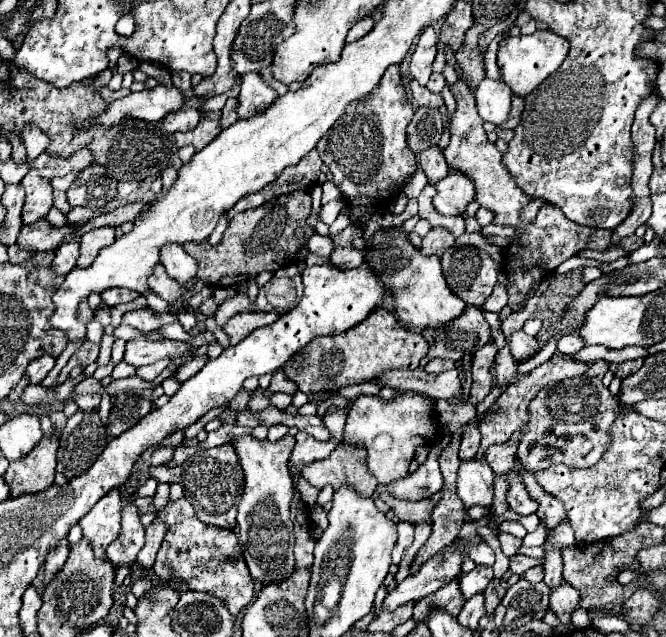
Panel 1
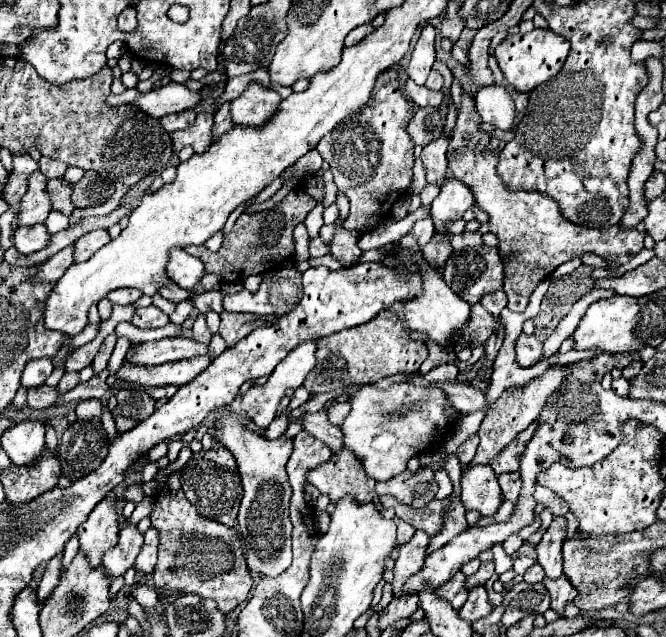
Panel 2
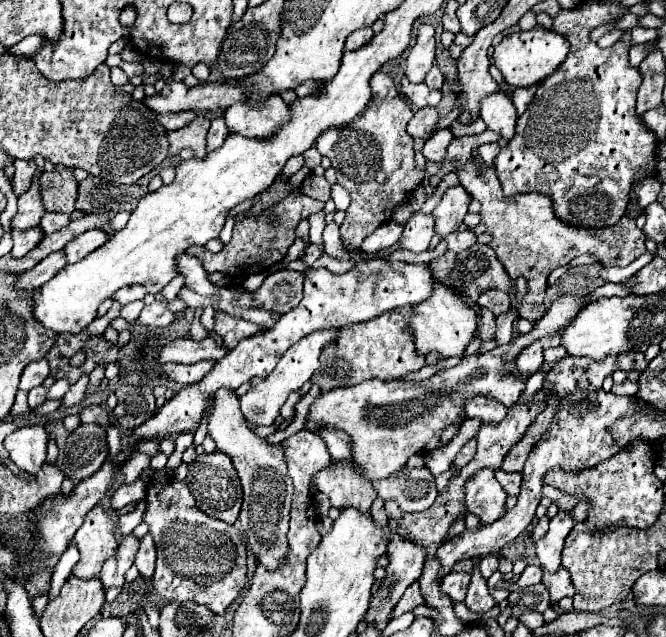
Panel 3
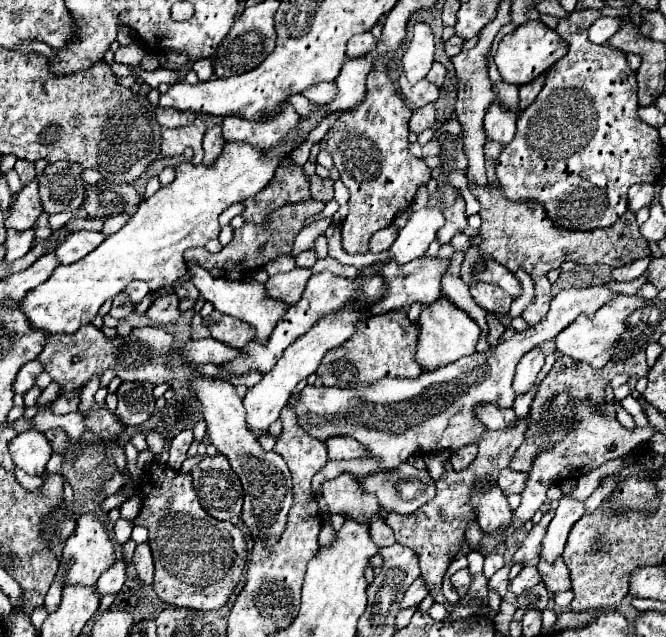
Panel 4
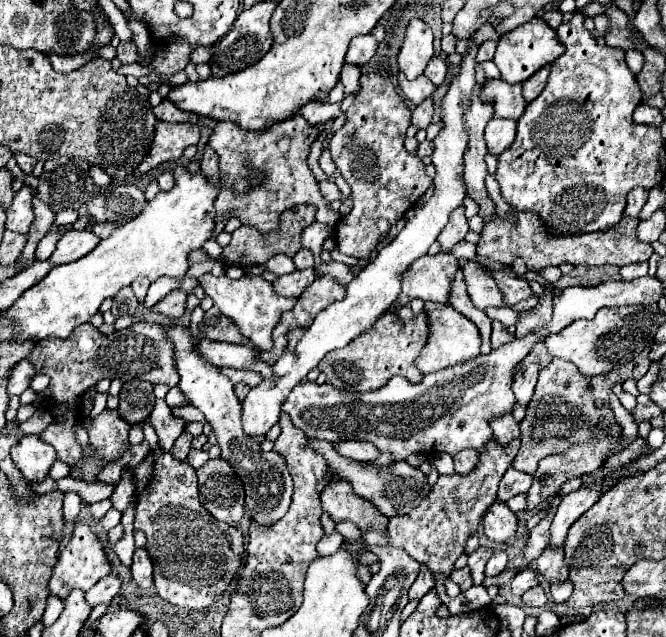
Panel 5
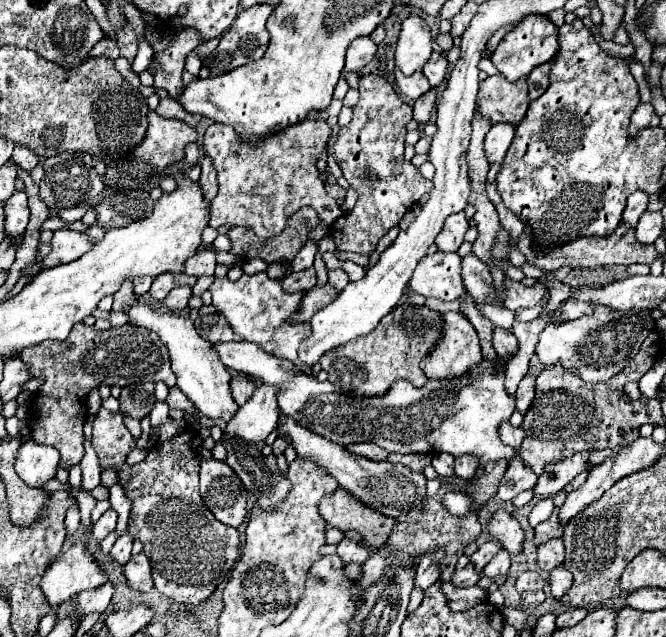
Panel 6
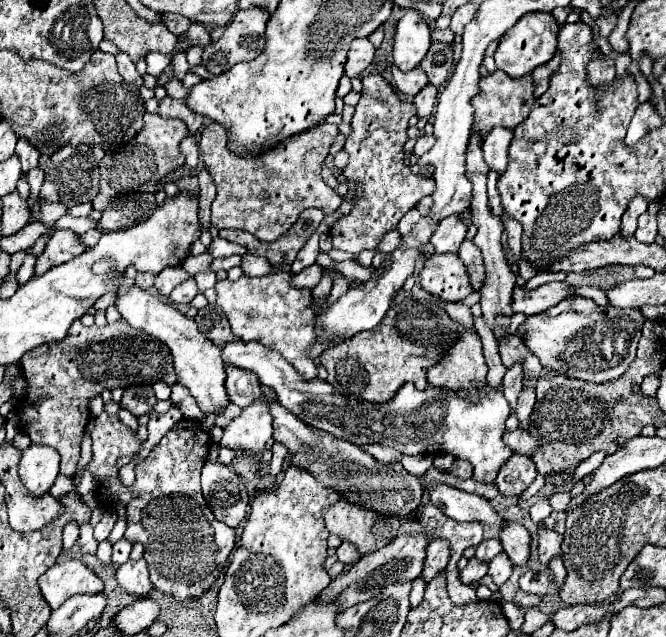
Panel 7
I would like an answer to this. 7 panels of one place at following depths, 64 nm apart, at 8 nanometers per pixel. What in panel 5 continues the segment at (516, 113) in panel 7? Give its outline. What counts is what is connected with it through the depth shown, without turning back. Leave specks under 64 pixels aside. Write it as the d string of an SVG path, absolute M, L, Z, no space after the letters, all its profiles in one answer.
M488 80L484 84L484 100L492 102L494 114L500 118L518 120L526 108L522 98L522 84L508 84L504 80Z

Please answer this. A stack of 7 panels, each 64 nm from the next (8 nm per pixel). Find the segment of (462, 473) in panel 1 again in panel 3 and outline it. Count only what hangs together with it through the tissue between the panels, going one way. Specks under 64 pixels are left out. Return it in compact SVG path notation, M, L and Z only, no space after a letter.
M482 468L478 470L464 486L466 496L466 508L480 516L482 524L492 524L500 516L506 514L504 502L506 502L506 492L498 484L494 470L492 468Z

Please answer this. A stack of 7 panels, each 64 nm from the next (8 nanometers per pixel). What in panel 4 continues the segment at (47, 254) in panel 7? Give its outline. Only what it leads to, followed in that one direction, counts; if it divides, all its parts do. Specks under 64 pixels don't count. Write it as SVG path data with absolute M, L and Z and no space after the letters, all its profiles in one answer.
M90 230L74 232L64 240L64 244L58 246L56 256L58 260L62 260L62 264L74 264L86 254L90 254L94 248L98 248L104 240L106 236L102 232L90 232Z

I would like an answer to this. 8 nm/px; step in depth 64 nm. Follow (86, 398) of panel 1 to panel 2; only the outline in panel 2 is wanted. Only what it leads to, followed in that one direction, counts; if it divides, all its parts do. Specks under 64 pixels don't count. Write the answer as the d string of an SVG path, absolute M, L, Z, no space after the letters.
M96 398L80 400L78 406L76 406L76 414L78 414L78 418L82 418L82 420L100 418L100 412L102 412L102 404L100 404L100 400L96 400Z

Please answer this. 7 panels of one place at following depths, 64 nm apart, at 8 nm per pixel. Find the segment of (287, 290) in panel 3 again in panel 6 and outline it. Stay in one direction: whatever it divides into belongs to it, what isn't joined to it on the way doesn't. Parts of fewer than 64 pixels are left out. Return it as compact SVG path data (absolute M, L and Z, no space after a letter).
M314 268L292 272L282 278L282 290L284 292L308 292L316 284L316 272Z

